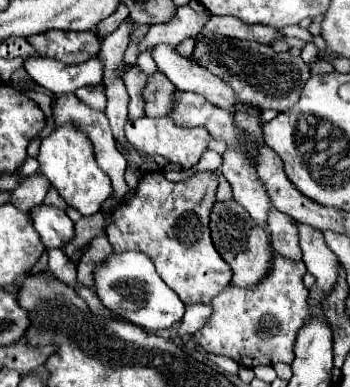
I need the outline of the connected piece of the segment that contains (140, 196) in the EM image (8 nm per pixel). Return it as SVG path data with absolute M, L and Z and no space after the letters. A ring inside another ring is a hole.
M147 172L139 180L137 192L131 198L131 202L123 202L121 210L113 212L115 214L113 224L107 226L107 238L113 250L115 252L137 250L149 254L165 284L177 292L183 304L211 302L211 298L231 282L231 266L227 266L227 262L219 256L209 236L209 212L215 204L215 190L217 178L213 172L195 172L191 178L183 182L171 182L163 178L163 174L159 172Z

